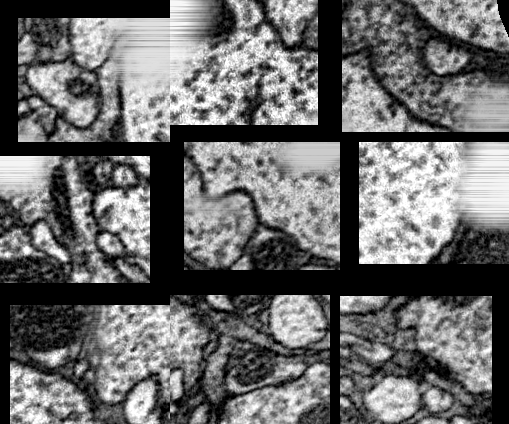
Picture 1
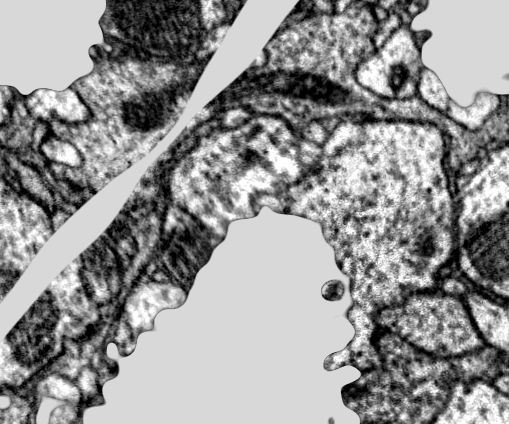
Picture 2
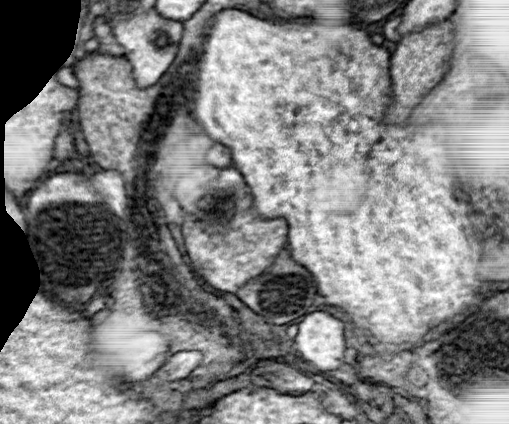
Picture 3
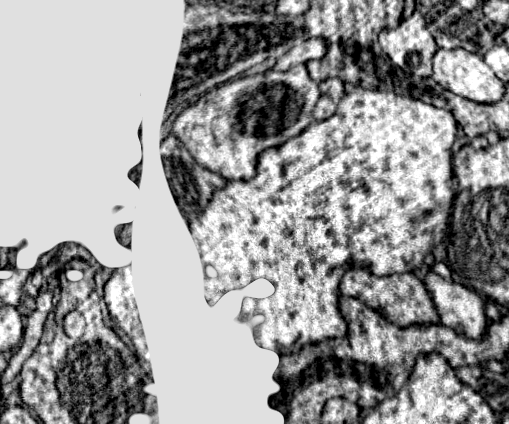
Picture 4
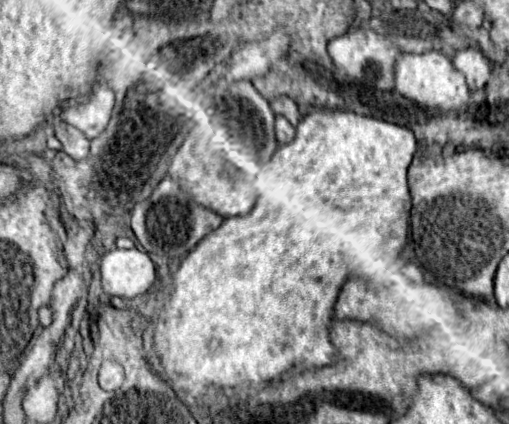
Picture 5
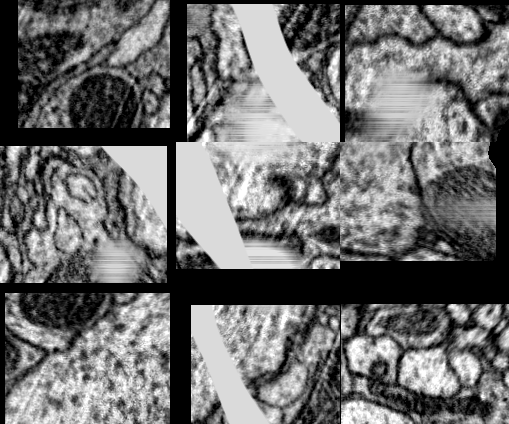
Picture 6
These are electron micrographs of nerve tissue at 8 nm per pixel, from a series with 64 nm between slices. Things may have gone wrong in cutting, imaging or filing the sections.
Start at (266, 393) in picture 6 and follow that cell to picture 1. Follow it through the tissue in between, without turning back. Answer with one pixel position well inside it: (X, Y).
(142, 410)

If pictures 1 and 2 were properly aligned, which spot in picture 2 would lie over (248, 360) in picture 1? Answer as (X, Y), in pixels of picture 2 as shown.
(110, 249)

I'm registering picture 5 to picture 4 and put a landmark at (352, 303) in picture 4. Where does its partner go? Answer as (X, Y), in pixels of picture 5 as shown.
(348, 325)

